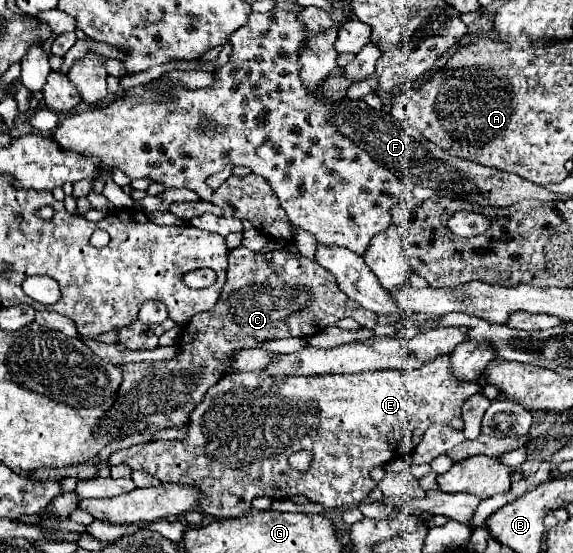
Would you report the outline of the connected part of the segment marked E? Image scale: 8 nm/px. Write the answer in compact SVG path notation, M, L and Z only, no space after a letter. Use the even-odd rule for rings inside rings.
M438 356L436 360L424 364L418 370L376 370L376 372L360 372L360 374L318 374L318 376L270 376L264 370L256 370L256 372L230 372L226 376L220 378L220 382L210 388L210 392L206 392L204 402L200 402L194 412L190 414L190 424L188 424L188 436L178 442L148 442L148 444L140 444L140 446L130 446L126 450L118 450L110 456L110 466L116 464L128 464L132 470L144 470L156 478L160 478L160 482L174 482L174 484L188 484L188 486L198 486L202 488L202 512L212 514L216 518L236 518L242 514L248 514L252 510L252 500L258 496L268 496L274 500L288 500L296 494L304 494L310 502L318 502L326 508L340 508L340 506L352 506L352 504L360 504L362 500L368 498L368 492L372 492L376 488L376 482L370 478L370 470L376 466L384 466L394 458L406 458L408 454L414 452L414 448L418 446L418 442L422 440L424 432L428 430L430 424L440 422L440 424L448 424L452 418L460 418L460 410L466 398L470 398L472 394L480 392L484 386L484 376L480 376L480 380L472 380L472 382L464 382L460 378L456 378L452 374L450 368L450 356ZM298 450L310 450L314 454L312 460L312 468L304 474L292 470L288 466L288 458L290 454L298 452Z

